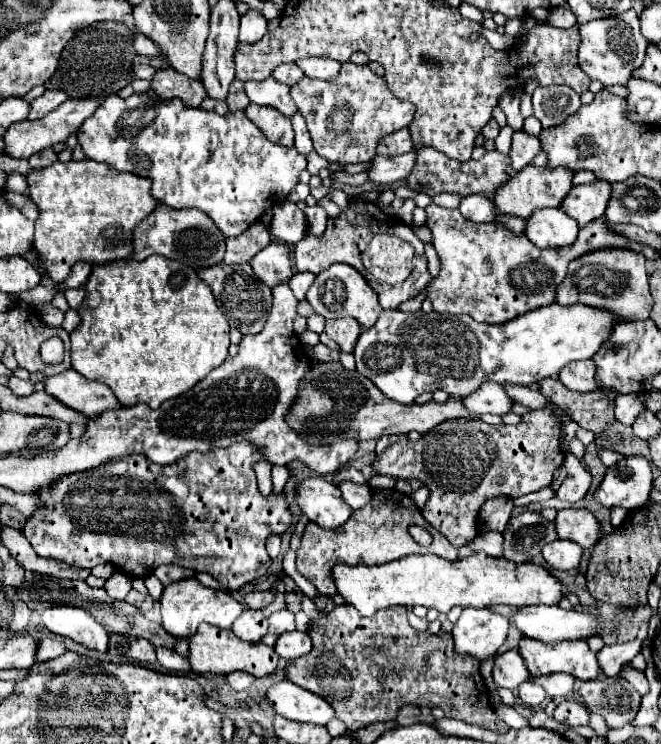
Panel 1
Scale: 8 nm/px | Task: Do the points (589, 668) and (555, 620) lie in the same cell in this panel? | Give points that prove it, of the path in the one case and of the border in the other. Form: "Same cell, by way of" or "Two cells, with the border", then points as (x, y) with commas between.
Two cells, with the border (524, 636), (527, 636), (529, 639), (536, 639), (537, 641), (542, 641), (543, 643), (556, 643), (559, 641), (572, 641), (577, 639), (587, 640)

